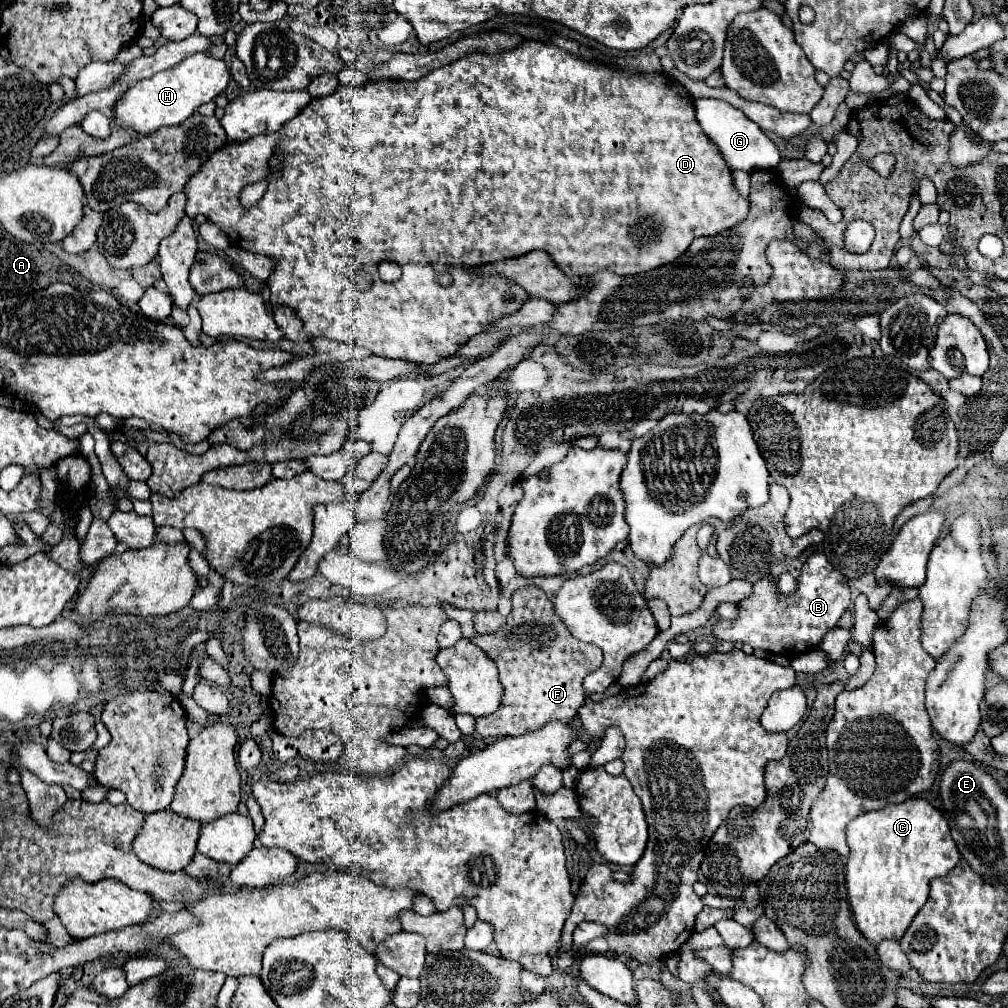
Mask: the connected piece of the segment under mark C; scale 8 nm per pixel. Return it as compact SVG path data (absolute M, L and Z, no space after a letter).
M911 797L899 805L887 805L883 809L867 811L855 817L847 825L847 845L851 849L847 859L847 869L845 869L849 905L851 905L857 929L873 945L877 945L881 939L899 941L905 929L915 919L917 911L925 905L929 895L929 881L933 877L947 875L961 859L957 845L951 839L947 819L923 797Z

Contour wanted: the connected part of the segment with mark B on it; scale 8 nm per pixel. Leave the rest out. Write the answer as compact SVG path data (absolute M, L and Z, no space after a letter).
M811 555L797 579L797 589L783 595L765 577L753 585L753 593L739 601L739 619L719 619L713 627L713 635L721 641L747 643L753 649L763 649L783 657L797 657L823 643L829 629L837 627L841 615L851 603L851 589L843 581L843 575L831 567L825 555Z

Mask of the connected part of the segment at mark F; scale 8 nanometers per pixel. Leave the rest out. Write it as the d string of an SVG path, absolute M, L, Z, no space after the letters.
M527 585L521 587L513 593L513 609L507 617L507 623L491 633L491 635L477 635L475 639L471 639L477 647L481 647L495 663L499 669L499 681L505 687L503 699L499 709L493 715L487 717L479 717L477 719L477 733L481 737L517 737L517 735L525 735L529 731L539 731L541 727L545 727L551 721L561 721L561 723L571 723L579 711L579 707L585 703L585 693L583 693L583 679L593 673L601 661L603 661L603 653L587 643L577 641L575 637L571 637L571 633L567 631L565 623L555 615L553 611L553 603L551 599L545 595L543 589Z

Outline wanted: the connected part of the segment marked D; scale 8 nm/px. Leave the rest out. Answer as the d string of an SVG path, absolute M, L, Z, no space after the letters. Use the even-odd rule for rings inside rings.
M521 41L517 47L497 53L475 51L455 63L449 63L447 67L431 71L417 81L383 79L369 81L359 87L339 85L335 93L313 99L299 115L283 123L275 135L257 135L255 139L247 139L243 143L225 143L219 147L207 159L207 163L203 163L201 171L189 179L183 193L187 195L185 213L191 219L195 215L205 215L227 233L231 245L267 255L275 261L275 269L267 279L271 303L293 307L305 323L305 331L309 331L313 337L327 337L333 341L367 347L373 355L413 363L437 363L439 359L453 355L463 343L467 343L469 337L481 333L487 323L499 319L501 315L515 313L521 303L527 301L527 293L513 281L507 281L505 277L475 277L465 273L465 267L495 263L507 257L521 257L533 249L539 249L547 251L553 263L571 279L591 277L599 271L611 271L615 275L639 275L675 261L679 255L683 255L683 251L687 251L693 239L719 235L739 225L749 211L749 201L737 193L727 163L697 123L693 99L675 79L669 77L667 85L667 75L663 73L627 73L593 59L587 61L575 57L557 45L541 41ZM275 149L285 153L283 175L269 181L267 193L255 207L243 209L239 205L241 189L269 175L267 161ZM381 261L399 263L403 269L401 279L395 283L383 283L377 275L377 265ZM357 271L371 275L373 285L369 291L357 291L353 287L351 275ZM443 271L453 275L453 285L447 289L439 287L435 281L435 275Z

